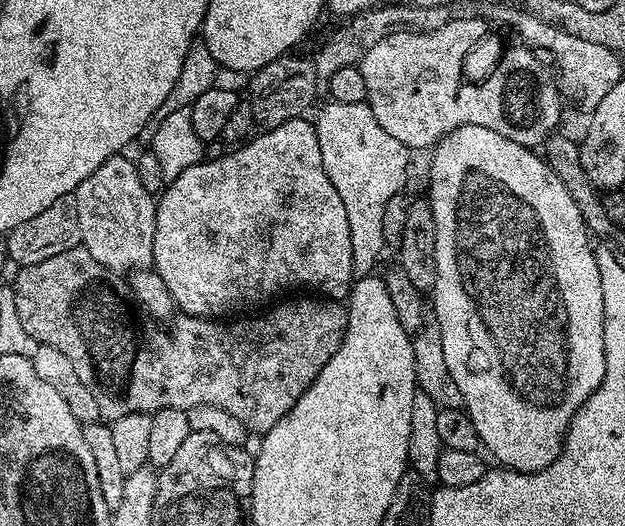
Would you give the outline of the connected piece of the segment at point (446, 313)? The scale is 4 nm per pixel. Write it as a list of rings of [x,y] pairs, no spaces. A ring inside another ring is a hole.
[[[463,125],[452,131],[450,135],[444,135],[432,148],[431,154],[433,154],[433,160],[429,163],[429,192],[427,192],[427,198],[431,205],[431,213],[435,215],[435,265],[437,266],[437,280],[431,292],[431,298],[433,298],[431,311],[432,314],[433,311],[437,314],[435,322],[443,337],[443,357],[447,357],[447,369],[451,369],[451,378],[455,380],[455,385],[459,385],[459,393],[463,393],[463,401],[465,402],[463,409],[471,417],[471,422],[475,425],[475,433],[479,433],[482,448],[486,452],[489,450],[501,462],[498,464],[502,468],[510,471],[538,471],[547,465],[551,465],[551,461],[555,461],[559,457],[561,447],[565,443],[567,417],[572,417],[587,401],[587,397],[591,397],[591,393],[595,393],[595,389],[601,387],[601,382],[605,376],[605,366],[603,365],[603,357],[605,356],[603,353],[603,285],[599,277],[599,265],[594,248],[592,246],[589,248],[591,236],[585,227],[583,217],[579,213],[579,205],[575,205],[571,193],[567,193],[567,189],[563,186],[563,181],[559,181],[559,177],[555,177],[555,173],[550,169],[549,164],[536,150],[519,145],[515,141],[507,141],[507,137],[495,133],[495,129],[487,129],[483,125]]]

